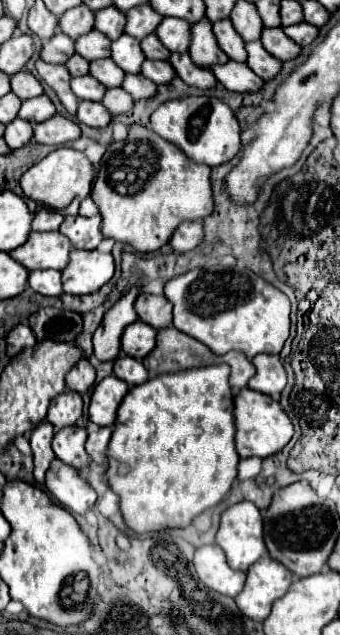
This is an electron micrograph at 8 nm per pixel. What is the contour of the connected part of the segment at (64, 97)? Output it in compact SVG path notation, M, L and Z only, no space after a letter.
M42 59L36 61L36 71L38 75L56 91L58 99L62 101L64 109L74 115L76 113L76 103L78 103L78 97L72 95L72 89L68 87L68 79L70 79L70 73L64 65L54 65L54 63L46 63Z

